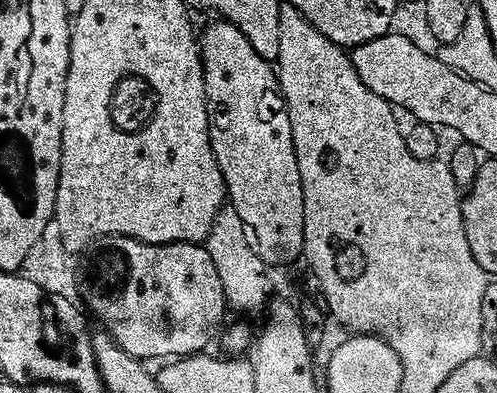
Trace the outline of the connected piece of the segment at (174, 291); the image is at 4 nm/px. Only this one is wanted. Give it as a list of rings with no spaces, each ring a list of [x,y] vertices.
[[[123,235],[103,238],[107,245],[112,245],[112,261],[120,261],[120,265],[128,265],[128,281],[112,285],[108,289],[108,297],[102,293],[86,300],[87,308],[92,308],[93,318],[104,320],[103,328],[131,357],[137,357],[145,363],[152,363],[155,357],[164,359],[183,359],[194,357],[205,352],[208,344],[217,340],[218,334],[225,328],[224,316],[230,310],[230,302],[226,299],[222,279],[218,275],[218,267],[214,267],[214,259],[207,248],[200,243],[181,243],[178,245],[143,245],[136,241],[132,245],[124,245]]]

